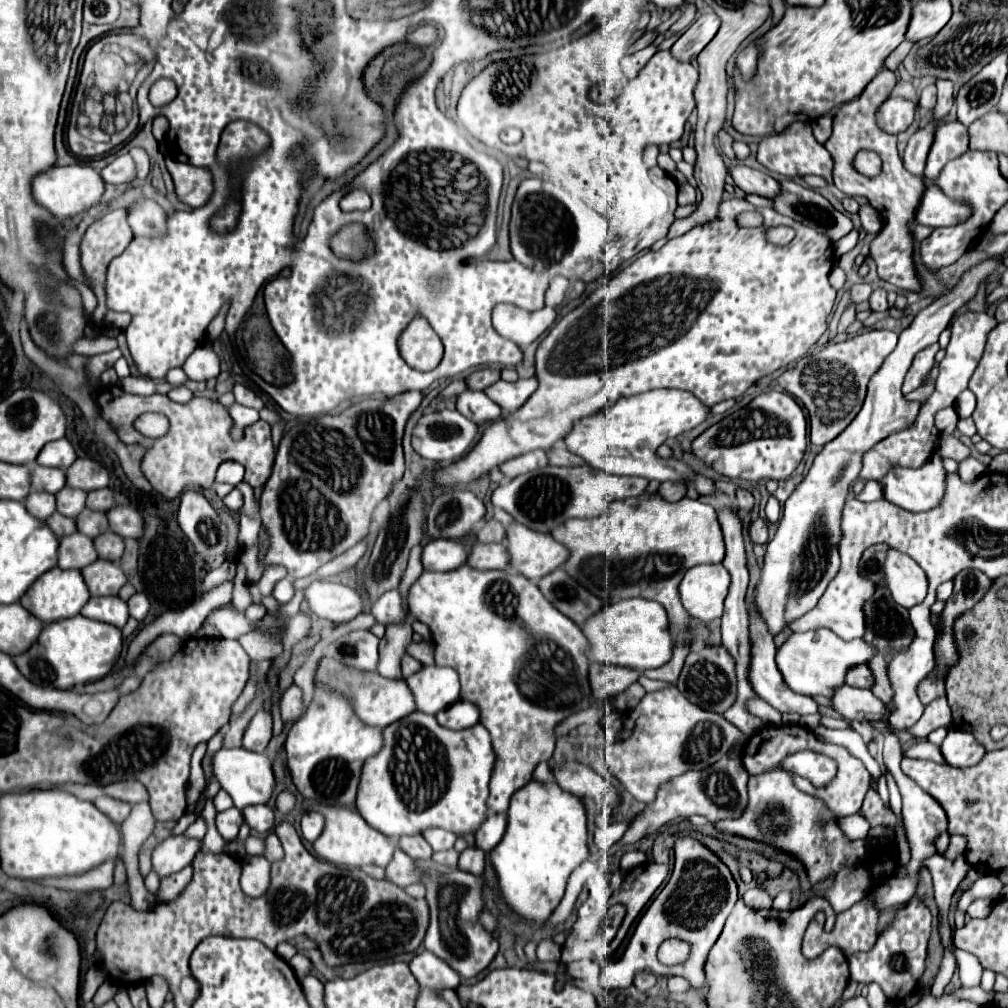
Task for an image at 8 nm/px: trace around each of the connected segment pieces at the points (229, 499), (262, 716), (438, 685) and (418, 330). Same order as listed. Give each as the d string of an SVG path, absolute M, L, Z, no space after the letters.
M234 488L228 496L224 496L224 504L228 506L228 510L232 510L232 512L240 512L240 508L244 506L242 492L240 492L238 488Z
M258 710L248 724L242 746L248 750L264 752L270 738L272 738L272 714L268 710Z
M422 666L416 674L406 678L420 712L436 714L452 706L460 698L460 680L456 670L442 666Z
M422 316L412 318L406 330L402 330L398 346L402 358L418 370L432 370L442 360L442 342Z

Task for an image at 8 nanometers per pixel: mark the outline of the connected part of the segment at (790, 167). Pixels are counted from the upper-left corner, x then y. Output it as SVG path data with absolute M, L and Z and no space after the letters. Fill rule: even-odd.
M794 122L780 134L766 136L758 146L758 162L766 166L772 172L780 172L786 176L804 176L804 174L816 174L822 176L828 184L832 182L832 158L828 150L814 138L812 128L808 122Z

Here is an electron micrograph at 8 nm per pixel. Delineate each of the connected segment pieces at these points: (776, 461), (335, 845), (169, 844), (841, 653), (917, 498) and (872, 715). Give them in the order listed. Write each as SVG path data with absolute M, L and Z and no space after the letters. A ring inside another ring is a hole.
M770 390L756 396L748 406L728 414L694 438L692 454L726 478L780 482L798 468L806 452L806 444L806 418L802 408L790 394Z
M318 806L316 810L320 810L326 818L324 832L314 842L316 854L322 860L328 860L330 864L336 864L336 866L352 866L352 868L360 868L364 864L382 866L382 868L388 866L388 862L392 860L392 854L396 850L396 844L388 836L370 828L356 810L336 808L336 806Z
M170 836L156 846L152 854L152 870L158 878L180 872L184 866L192 864L192 858L200 850L200 840L188 840L184 836Z
M818 628L818 630L808 630L802 634L792 634L776 652L776 664L778 670L784 676L784 682L790 690L806 696L832 696L832 690L836 686L846 682L848 670L868 664L876 656L876 648L864 638L854 638L844 642L840 636L832 634L828 628Z
M934 454L924 466L912 470L912 468L892 468L882 480L884 484L884 498L904 510L910 512L924 512L932 510L932 506L940 506L940 498L944 498L944 482L946 482L946 470L942 466L942 458Z
M840 686L832 698L832 708L840 712L846 720L882 720L888 714L888 708L884 702L878 702L878 698L870 690L860 690L852 686Z

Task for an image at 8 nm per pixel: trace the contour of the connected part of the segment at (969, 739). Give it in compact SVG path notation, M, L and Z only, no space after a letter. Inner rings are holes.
M950 728L940 748L944 758L950 762L950 766L956 766L956 768L974 766L986 754L984 746L980 746L972 734L960 732L954 728Z

